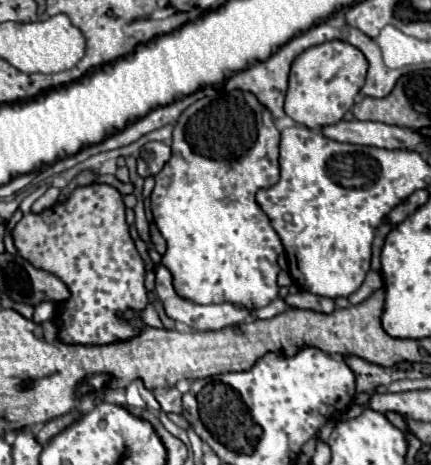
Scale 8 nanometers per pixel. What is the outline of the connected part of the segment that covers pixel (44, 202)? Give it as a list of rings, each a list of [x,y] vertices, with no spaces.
[[[50,187],[46,193],[40,197],[31,207],[31,212],[40,213],[44,209],[52,207],[57,202],[61,190],[56,187]]]

